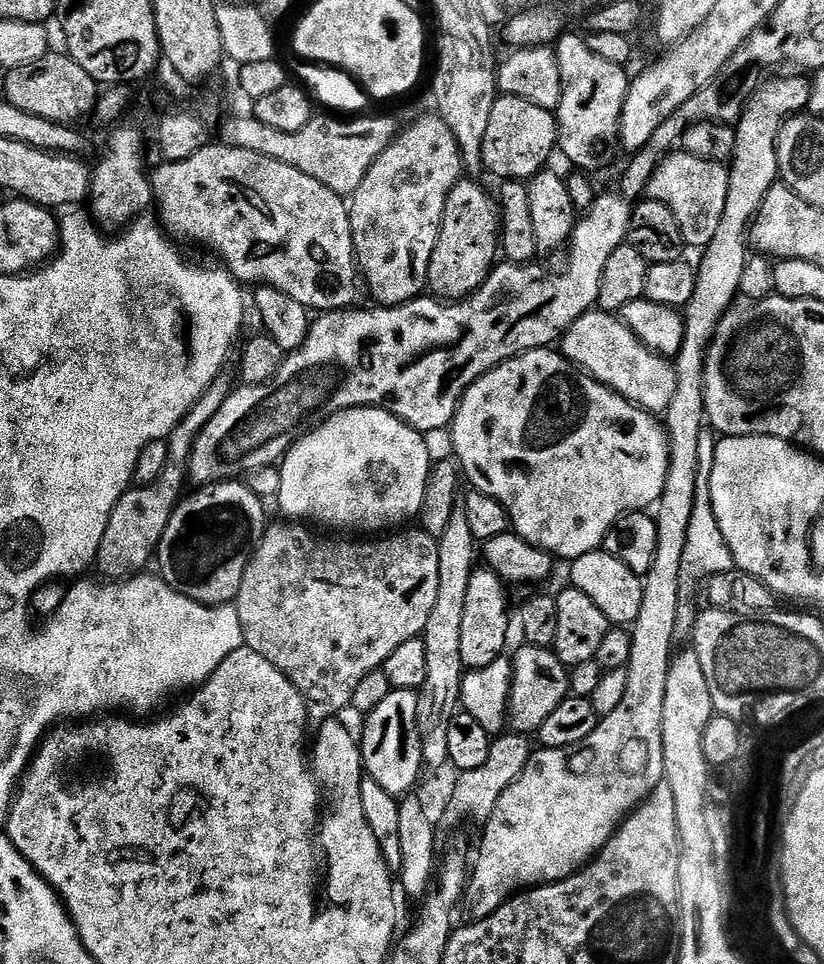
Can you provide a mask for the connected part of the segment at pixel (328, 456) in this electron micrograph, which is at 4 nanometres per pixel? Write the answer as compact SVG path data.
M351 408L338 412L312 431L305 432L304 437L288 449L278 468L280 508L289 521L337 528L340 534L384 534L399 529L407 525L404 524L407 520L415 521L419 517L426 498L434 456L428 453L428 444L424 440L427 439L415 428L384 408Z

